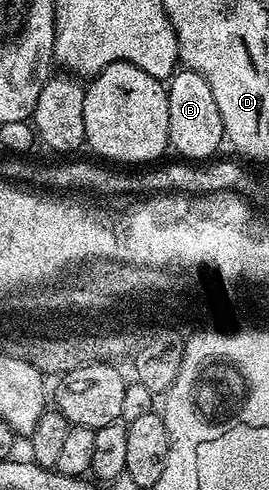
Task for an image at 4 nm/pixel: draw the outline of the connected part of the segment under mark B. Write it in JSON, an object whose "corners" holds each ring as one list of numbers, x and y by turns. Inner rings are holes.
{"corners":[[185,68,179,69,169,79,168,89,168,128,170,129,170,146,177,157,182,160,210,160,221,146,224,146,224,124,220,120,220,108,216,108,216,99,212,96,212,88,204,76]]}

